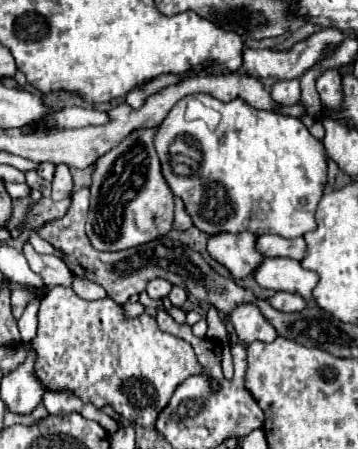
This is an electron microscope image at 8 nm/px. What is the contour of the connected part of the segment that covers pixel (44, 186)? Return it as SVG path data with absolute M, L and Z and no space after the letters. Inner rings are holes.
M34 169L24 171L24 175L26 175L26 183L28 183L28 187L38 189L44 197L50 197L50 183L46 183L42 177L38 177L38 173L36 173Z

